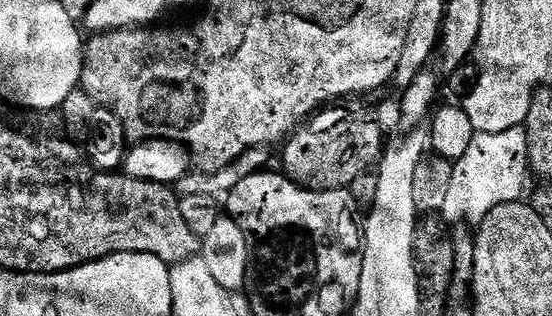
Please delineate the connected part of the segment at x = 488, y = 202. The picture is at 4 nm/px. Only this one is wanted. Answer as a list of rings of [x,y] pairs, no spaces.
[[[518,126],[509,131],[475,133],[471,146],[455,162],[441,216],[452,225],[477,225],[497,206],[521,200],[527,179],[530,179],[530,168],[525,128]]]

